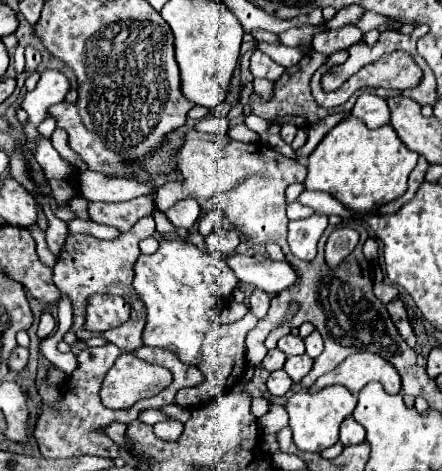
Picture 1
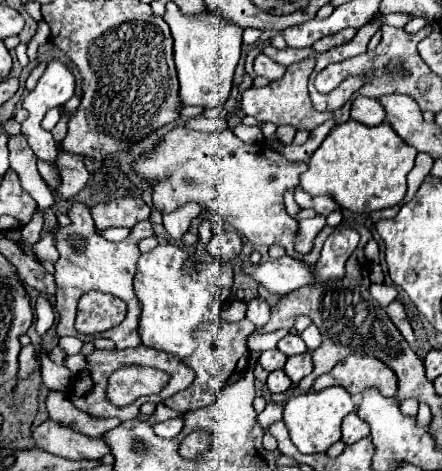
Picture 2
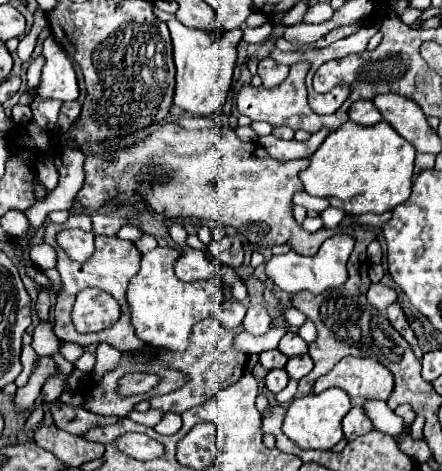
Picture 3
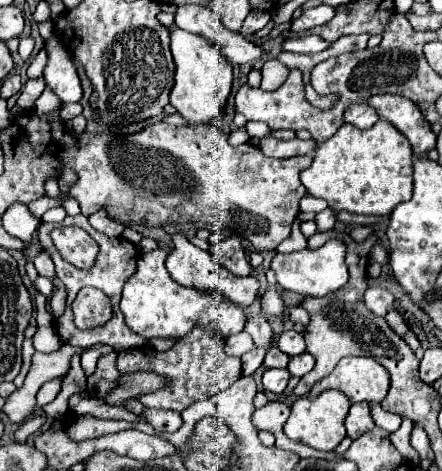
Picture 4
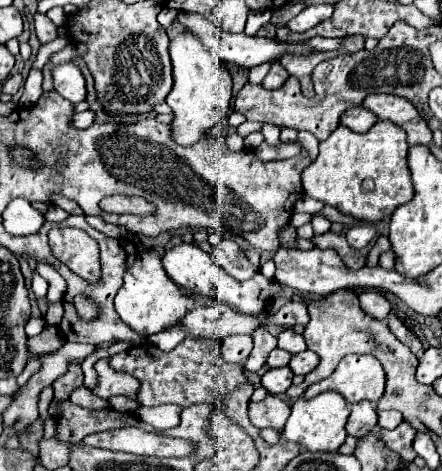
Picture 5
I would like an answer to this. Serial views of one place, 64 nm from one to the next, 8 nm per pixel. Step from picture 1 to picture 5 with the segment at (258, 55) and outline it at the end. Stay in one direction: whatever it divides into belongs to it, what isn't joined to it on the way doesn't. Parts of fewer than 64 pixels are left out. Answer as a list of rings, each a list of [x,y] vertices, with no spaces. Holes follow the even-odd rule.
[[[274,62],[268,76],[262,80],[262,86],[274,90],[274,88],[280,88],[286,80],[288,80],[288,72],[280,66],[280,62]]]

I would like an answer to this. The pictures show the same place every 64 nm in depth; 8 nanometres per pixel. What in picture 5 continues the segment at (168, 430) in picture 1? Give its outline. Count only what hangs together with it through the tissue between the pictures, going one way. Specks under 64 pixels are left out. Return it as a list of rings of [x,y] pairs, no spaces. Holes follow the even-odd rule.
[[[160,404],[160,406],[152,406],[152,408],[140,406],[136,410],[136,416],[142,422],[148,422],[150,426],[154,426],[158,432],[176,426],[180,422],[180,414],[182,414],[182,408],[176,404]]]

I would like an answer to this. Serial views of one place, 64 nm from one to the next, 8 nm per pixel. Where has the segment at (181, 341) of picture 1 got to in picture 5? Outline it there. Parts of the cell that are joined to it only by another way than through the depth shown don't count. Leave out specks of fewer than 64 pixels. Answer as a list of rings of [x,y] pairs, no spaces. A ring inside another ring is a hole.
[[[152,250],[148,254],[140,254],[136,262],[126,270],[124,284],[118,290],[114,304],[122,322],[126,322],[140,336],[152,336],[176,324],[188,310],[196,306],[196,300],[180,292],[180,288],[164,272],[160,256]]]

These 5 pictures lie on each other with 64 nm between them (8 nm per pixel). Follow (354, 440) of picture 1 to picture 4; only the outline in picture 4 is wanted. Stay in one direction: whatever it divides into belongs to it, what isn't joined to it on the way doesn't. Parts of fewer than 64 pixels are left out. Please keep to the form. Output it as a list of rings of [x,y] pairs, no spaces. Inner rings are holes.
[[[358,402],[358,404],[352,404],[350,408],[350,414],[346,416],[346,430],[348,430],[348,436],[352,440],[356,440],[358,436],[362,436],[364,432],[372,430],[376,424],[372,422],[372,414],[370,414],[370,404],[368,402]]]

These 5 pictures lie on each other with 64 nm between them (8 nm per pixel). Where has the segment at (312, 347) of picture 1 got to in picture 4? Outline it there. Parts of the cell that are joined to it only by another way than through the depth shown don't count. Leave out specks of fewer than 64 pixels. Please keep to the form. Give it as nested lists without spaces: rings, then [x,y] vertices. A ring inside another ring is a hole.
[[[288,306],[288,308],[284,310],[282,316],[284,316],[286,320],[294,322],[294,324],[303,324],[304,326],[307,326],[308,322],[310,322],[308,312],[306,312],[304,308],[300,308],[300,306]]]

